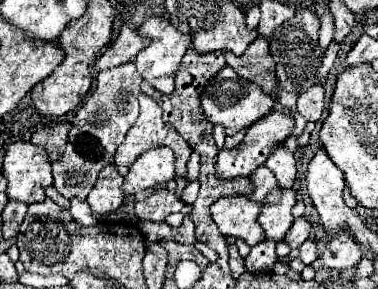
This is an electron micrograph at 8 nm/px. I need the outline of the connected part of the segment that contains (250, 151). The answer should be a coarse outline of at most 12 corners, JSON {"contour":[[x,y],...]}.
{"contour":[[274,109],[248,127],[234,149],[222,149],[216,177],[232,181],[264,165],[294,129]]}

